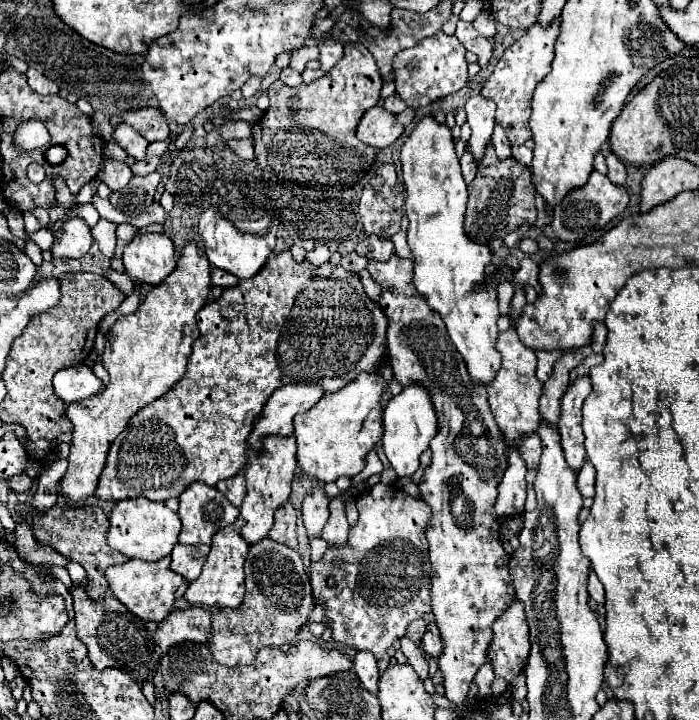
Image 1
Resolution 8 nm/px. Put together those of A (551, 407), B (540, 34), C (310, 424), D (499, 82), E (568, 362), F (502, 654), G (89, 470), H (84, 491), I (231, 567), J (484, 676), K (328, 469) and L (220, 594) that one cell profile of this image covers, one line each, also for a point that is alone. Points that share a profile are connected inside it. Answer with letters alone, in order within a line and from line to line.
A E
B D
C K
F
G H
I L
J

